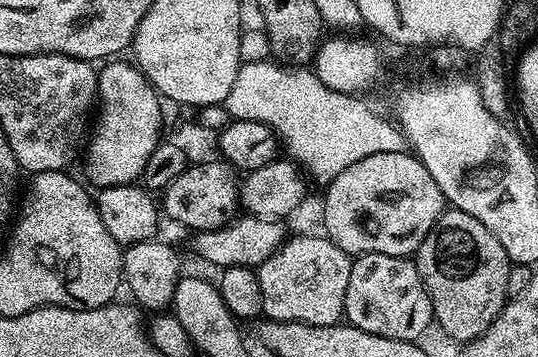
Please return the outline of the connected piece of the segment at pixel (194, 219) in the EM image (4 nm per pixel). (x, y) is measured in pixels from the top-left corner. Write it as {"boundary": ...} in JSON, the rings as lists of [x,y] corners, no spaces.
{"boundary":[[[221,159],[206,165],[191,164],[183,173],[176,175],[161,194],[160,205],[165,216],[167,213],[172,220],[187,225],[193,231],[219,229],[230,224],[240,209],[240,181],[234,176],[235,170]]]}

